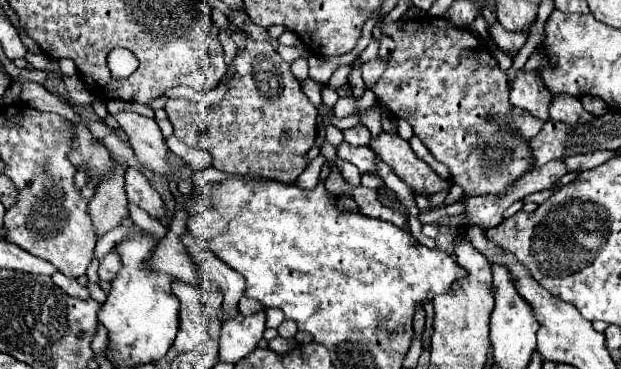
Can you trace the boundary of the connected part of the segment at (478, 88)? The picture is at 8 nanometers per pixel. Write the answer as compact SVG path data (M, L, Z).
M425 17L421 21L407 21L407 23L389 23L383 27L383 31L387 35L393 37L395 41L395 51L389 59L389 65L385 69L385 73L381 75L381 79L371 87L371 91L377 95L379 101L383 101L383 105L397 117L403 117L411 123L415 135L425 143L425 147L431 151L431 155L449 167L449 173L453 177L453 183L461 185L463 191L467 195L501 195L505 193L517 179L521 179L529 169L529 165L533 165L533 153L529 153L529 141L523 143L521 137L511 137L513 133L509 133L509 129L505 129L505 117L509 117L509 109L513 109L513 105L509 105L509 85L507 85L507 73L503 69L499 69L495 57L485 49L485 41L481 41L463 27L455 27L449 20L444 17Z

